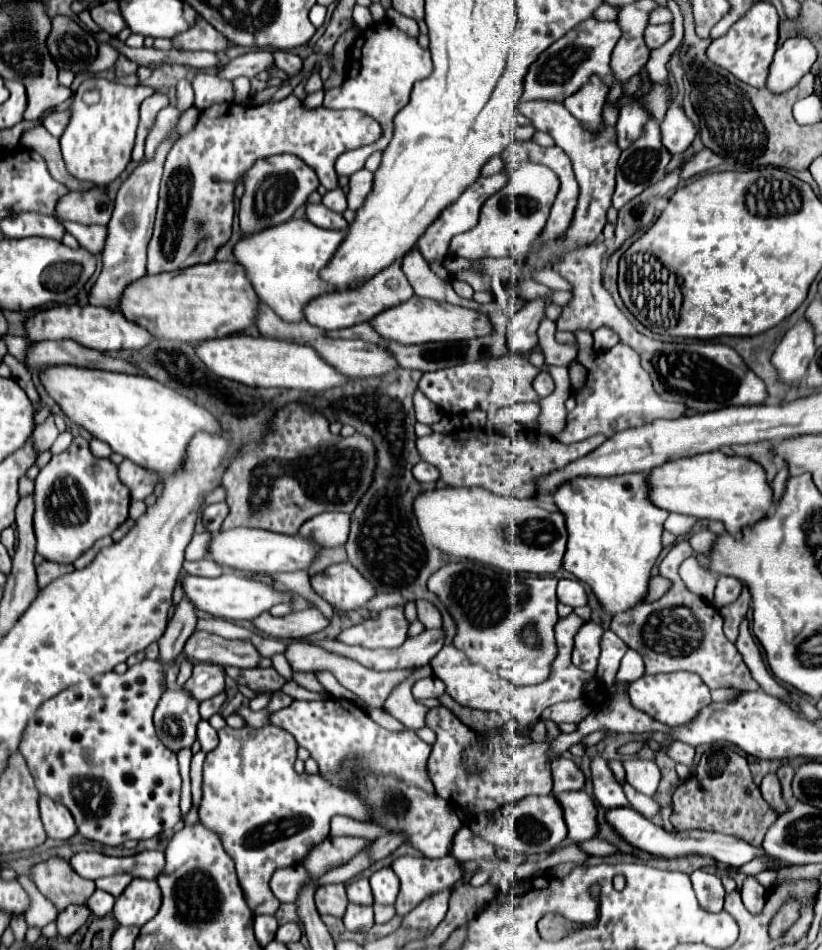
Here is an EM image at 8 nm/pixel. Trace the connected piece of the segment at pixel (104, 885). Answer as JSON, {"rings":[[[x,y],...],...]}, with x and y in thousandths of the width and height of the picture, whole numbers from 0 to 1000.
{"rings":[[[142,920],[142,922],[130,922],[130,924],[120,924],[120,926],[116,926],[116,931],[118,931],[118,935],[120,937],[128,937],[128,939],[133,939],[133,941],[137,941],[140,945],[155,935],[155,931],[159,928],[162,924],[157,922],[157,920]]]}

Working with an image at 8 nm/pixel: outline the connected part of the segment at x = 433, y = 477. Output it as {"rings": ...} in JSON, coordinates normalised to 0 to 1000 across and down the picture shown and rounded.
{"rings":[[[510,486],[502,491],[502,501],[510,507],[532,507],[534,505],[534,497],[529,491],[524,491],[522,486]]]}

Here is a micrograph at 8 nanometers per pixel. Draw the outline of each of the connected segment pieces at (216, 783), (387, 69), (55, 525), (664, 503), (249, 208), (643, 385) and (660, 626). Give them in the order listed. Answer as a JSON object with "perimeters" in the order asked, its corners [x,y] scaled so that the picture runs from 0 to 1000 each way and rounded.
{"perimeters":[[[[325,762],[322,766],[271,766],[266,768],[266,785],[252,794],[247,806],[247,840],[242,846],[242,863],[254,874],[264,876],[274,897],[283,903],[291,931],[298,939],[298,947],[308,962],[335,962],[339,956],[339,947],[335,947],[332,939],[327,939],[327,922],[337,914],[349,914],[364,909],[373,899],[376,893],[391,888],[400,880],[400,863],[408,857],[420,857],[432,863],[446,865],[449,857],[444,846],[429,836],[400,825],[393,817],[376,817],[361,815],[356,808],[361,796],[361,781],[359,777],[337,766]]],[[[464,23],[464,25],[454,25],[449,29],[444,29],[425,57],[429,63],[425,65],[422,72],[422,82],[417,86],[417,91],[404,93],[395,97],[393,112],[408,116],[417,116],[417,114],[432,114],[439,118],[446,118],[449,122],[454,122],[464,135],[466,135],[466,143],[464,147],[446,152],[444,156],[432,156],[425,158],[420,162],[415,162],[408,168],[408,179],[412,183],[427,185],[429,181],[439,179],[444,175],[444,168],[456,160],[456,158],[468,158],[476,143],[478,143],[478,124],[481,120],[498,107],[498,99],[500,93],[507,84],[519,82],[524,78],[524,57],[522,53],[515,53],[505,40],[490,36],[478,23]]],[[[91,459],[86,469],[64,480],[43,503],[40,556],[45,581],[55,589],[89,594],[120,566],[135,564],[135,560],[152,549],[157,524],[157,514],[152,514],[142,501],[142,488],[133,482],[116,482],[108,474],[108,465]]],[[[875,474],[804,488],[787,499],[787,509],[792,528],[799,535],[843,545],[877,547],[887,562],[897,566],[901,564],[904,554],[926,547],[940,533],[940,518],[933,509],[931,495],[911,482],[882,480]]],[[[359,162],[318,166],[308,173],[308,177],[303,177],[303,181],[296,181],[293,189],[298,196],[291,213],[291,234],[296,246],[308,246],[325,238],[349,234],[359,225],[359,221],[373,213],[376,204],[388,198],[386,183]]],[[[712,347],[700,349],[704,358],[704,373],[692,385],[695,411],[700,415],[702,427],[687,440],[687,453],[678,457],[678,463],[685,467],[707,465],[717,459],[734,457],[743,461],[746,457],[782,448],[799,440],[826,440],[833,434],[833,425],[809,423],[802,419],[792,406],[790,394],[777,383],[777,373],[760,362],[751,362],[738,371],[721,368],[721,354]]],[[[826,568],[802,594],[802,606],[816,611],[816,619],[799,634],[780,634],[765,644],[751,644],[743,655],[743,663],[760,674],[760,678],[775,684],[785,695],[785,709],[836,705],[853,712],[863,724],[901,724],[923,726],[894,678],[880,667],[880,651],[858,636],[850,627],[841,625],[826,608],[826,596],[843,583],[836,568]]]]}

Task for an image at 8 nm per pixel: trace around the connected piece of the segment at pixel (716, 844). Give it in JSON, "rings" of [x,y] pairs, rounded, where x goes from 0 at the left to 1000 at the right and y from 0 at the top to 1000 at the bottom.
{"rings":[[[748,851],[738,855],[738,863],[741,867],[763,884],[768,886],[773,893],[787,895],[792,899],[802,899],[807,903],[826,903],[826,901],[838,901],[838,899],[855,899],[855,901],[865,901],[875,907],[882,907],[892,914],[904,912],[918,903],[933,903],[936,899],[928,893],[918,893],[894,880],[882,880],[882,878],[872,878],[872,876],[858,876],[858,874],[838,874],[838,876],[809,876],[807,872],[797,869],[792,863],[787,863],[785,859],[780,859],[777,855],[768,853],[768,851]]]}

